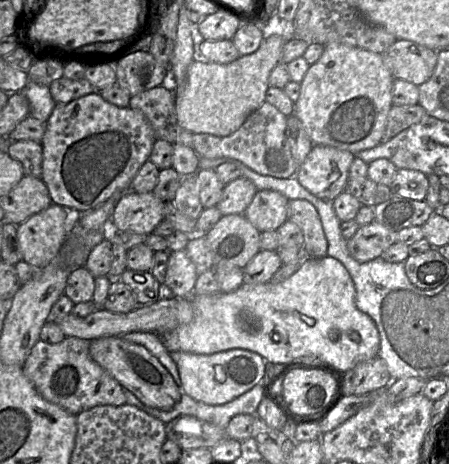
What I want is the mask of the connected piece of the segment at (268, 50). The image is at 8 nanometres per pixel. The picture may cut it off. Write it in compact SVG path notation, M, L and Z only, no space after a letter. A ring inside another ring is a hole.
M268 26L268 35L262 40L259 48L251 54L240 56L238 59L227 64L193 61L189 67L186 85L179 94L176 94L176 98L175 98L176 116L181 127L190 131L191 133L207 133L219 137L229 136L232 133L234 133L237 129L239 129L240 126L249 117L249 115L252 112L254 112L256 109L258 109L265 102L266 92L270 87L269 85L270 73L277 64L281 63L281 53L285 43L286 41L281 35L275 33L269 33L269 26Z

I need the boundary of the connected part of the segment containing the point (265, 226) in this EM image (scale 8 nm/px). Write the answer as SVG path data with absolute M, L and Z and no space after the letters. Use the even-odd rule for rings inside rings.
M258 190L244 215L259 232L277 230L288 219L288 200L274 190Z

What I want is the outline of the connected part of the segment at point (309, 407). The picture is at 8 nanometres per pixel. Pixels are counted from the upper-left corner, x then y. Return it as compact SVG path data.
M296 369L282 381L282 397L288 407L299 416L324 411L331 403L334 379L320 370Z

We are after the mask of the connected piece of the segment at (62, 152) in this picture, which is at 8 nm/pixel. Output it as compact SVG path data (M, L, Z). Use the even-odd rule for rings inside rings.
M93 92L66 104L56 104L46 122L41 140L43 150L42 180L48 188L52 203L67 210L86 212L104 203L115 194L131 189L131 183L141 166L149 160L155 134L147 118L138 110L121 108Z

